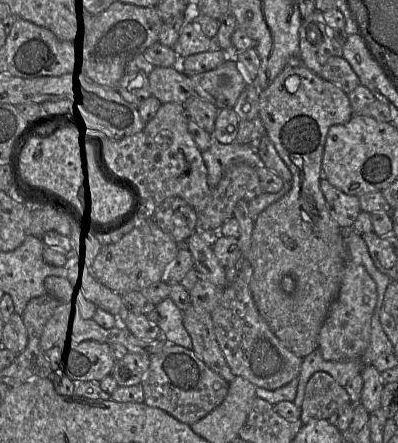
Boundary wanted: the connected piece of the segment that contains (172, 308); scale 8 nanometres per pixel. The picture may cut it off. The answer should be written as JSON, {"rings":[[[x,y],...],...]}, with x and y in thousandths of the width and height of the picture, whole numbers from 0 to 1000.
{"rings":[[[425,670],[405,677],[392,688],[392,698],[405,711],[397,734],[407,747],[407,761],[422,774],[485,788],[482,765],[460,731],[460,702],[435,677]]]}

